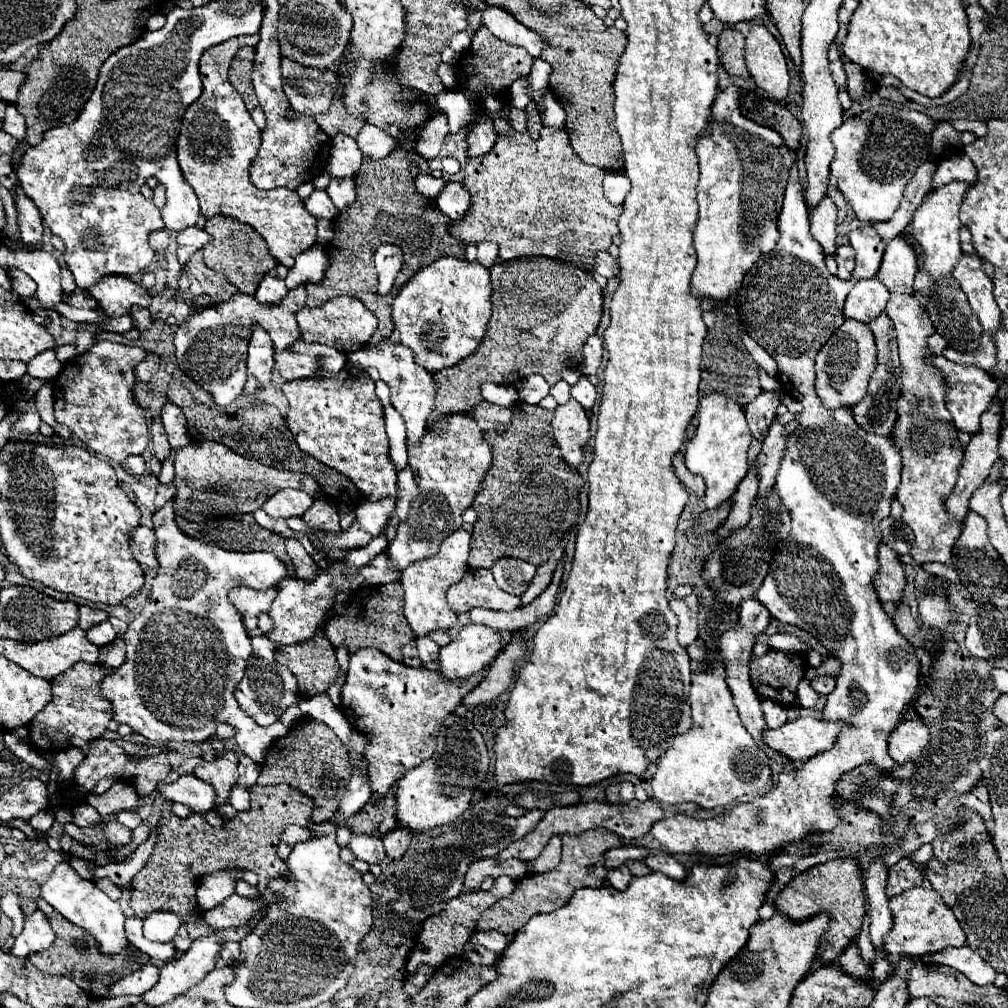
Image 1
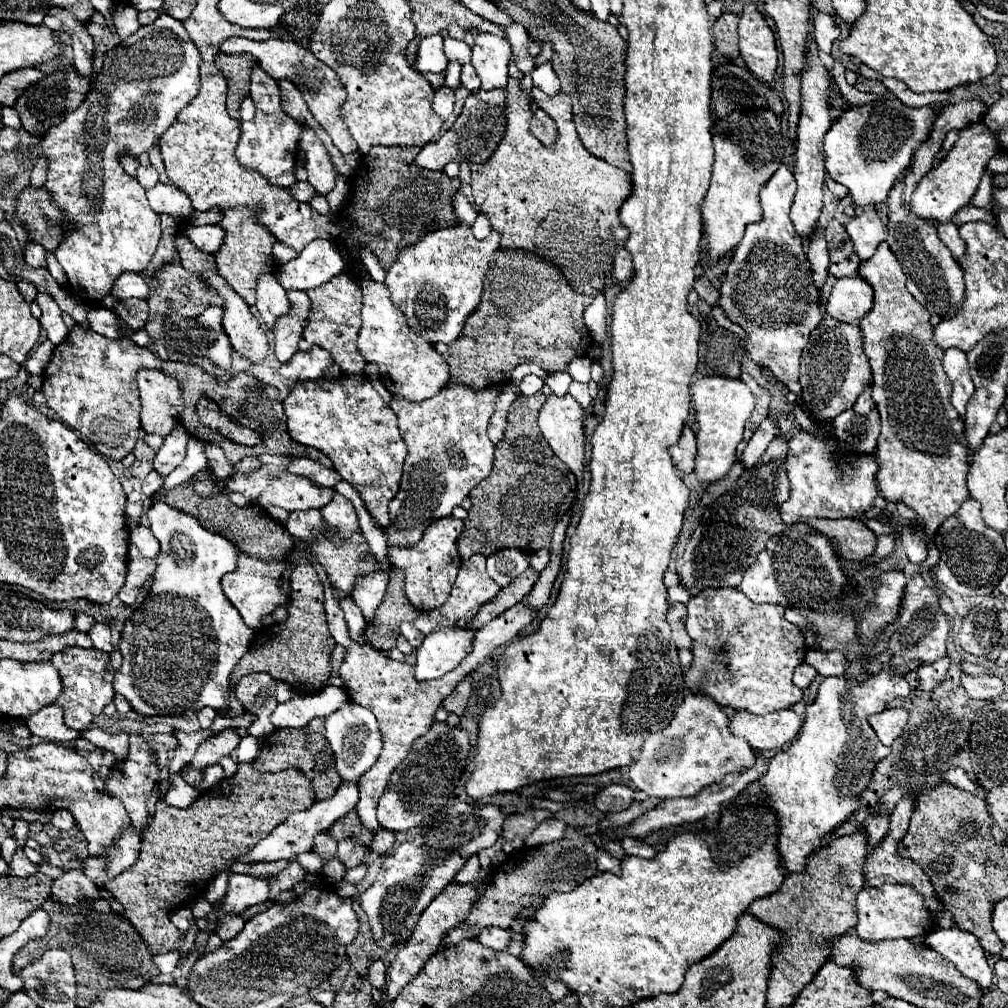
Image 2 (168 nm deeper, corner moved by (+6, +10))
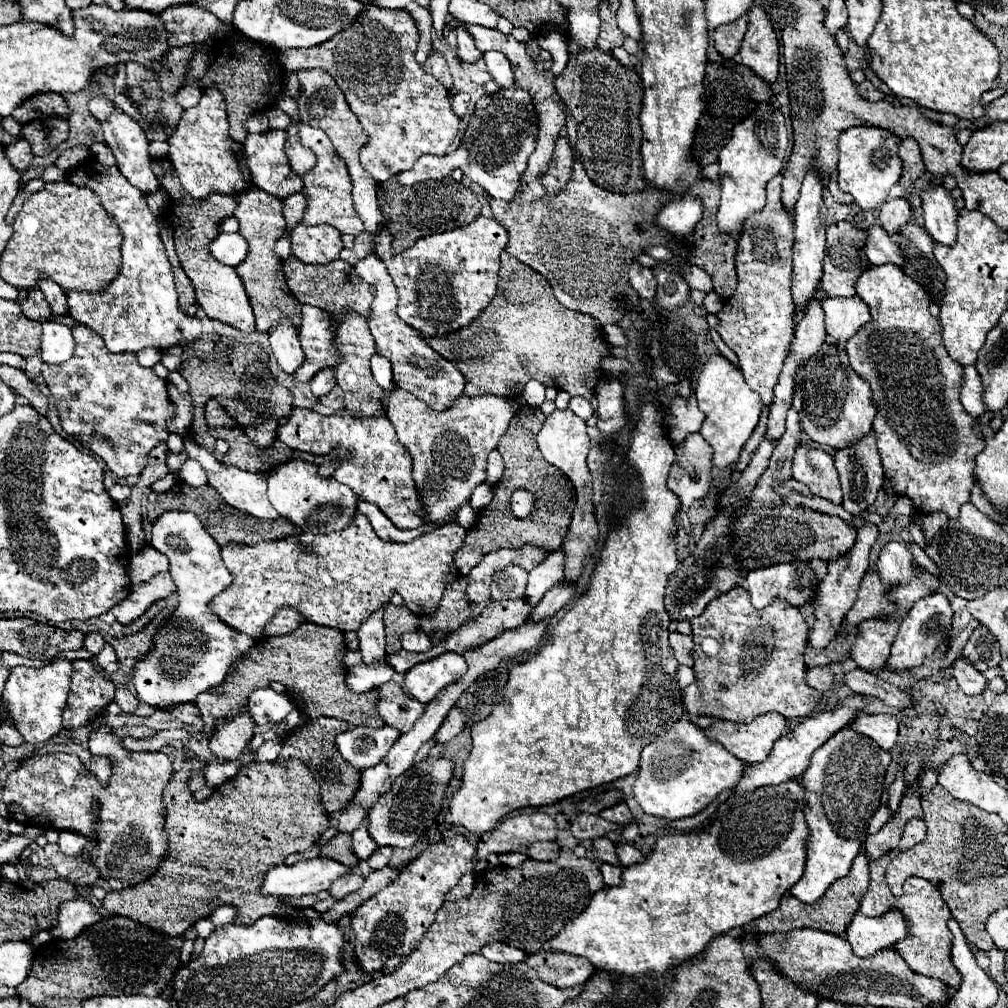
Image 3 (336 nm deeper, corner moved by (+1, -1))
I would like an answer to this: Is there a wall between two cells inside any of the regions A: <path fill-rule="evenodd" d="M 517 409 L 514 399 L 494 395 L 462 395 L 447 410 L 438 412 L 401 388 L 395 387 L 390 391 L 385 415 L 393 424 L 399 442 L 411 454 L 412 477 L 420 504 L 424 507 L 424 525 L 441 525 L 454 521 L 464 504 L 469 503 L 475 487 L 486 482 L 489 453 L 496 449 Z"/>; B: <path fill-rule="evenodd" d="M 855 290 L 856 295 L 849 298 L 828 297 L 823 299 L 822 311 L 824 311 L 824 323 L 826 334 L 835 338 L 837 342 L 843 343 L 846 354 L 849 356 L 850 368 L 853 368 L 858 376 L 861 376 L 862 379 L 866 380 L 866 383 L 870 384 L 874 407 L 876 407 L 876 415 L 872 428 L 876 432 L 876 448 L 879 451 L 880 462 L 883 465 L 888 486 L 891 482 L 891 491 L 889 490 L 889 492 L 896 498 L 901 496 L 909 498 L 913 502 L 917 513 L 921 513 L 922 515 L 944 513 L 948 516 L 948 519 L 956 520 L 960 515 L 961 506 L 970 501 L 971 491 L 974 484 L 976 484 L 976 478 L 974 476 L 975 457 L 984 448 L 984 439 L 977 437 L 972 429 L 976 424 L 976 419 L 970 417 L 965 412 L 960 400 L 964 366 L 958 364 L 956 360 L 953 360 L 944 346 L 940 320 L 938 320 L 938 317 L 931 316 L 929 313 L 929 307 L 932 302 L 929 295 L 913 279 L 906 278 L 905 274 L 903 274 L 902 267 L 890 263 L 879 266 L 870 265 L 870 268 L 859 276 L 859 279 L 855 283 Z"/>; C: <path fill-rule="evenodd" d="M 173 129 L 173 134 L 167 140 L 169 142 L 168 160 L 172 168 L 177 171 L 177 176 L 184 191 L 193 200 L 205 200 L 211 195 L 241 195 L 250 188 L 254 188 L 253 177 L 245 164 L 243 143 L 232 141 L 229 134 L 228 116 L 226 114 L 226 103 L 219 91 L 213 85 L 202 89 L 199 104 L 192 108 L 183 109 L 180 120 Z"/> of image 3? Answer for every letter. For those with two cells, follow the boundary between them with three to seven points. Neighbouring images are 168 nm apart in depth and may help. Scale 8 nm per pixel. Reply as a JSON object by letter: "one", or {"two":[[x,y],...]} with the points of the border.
{"A":"one","B":{"two":[[855,295],[868,308],[870,319],[853,335],[842,342]]},"C":"one"}

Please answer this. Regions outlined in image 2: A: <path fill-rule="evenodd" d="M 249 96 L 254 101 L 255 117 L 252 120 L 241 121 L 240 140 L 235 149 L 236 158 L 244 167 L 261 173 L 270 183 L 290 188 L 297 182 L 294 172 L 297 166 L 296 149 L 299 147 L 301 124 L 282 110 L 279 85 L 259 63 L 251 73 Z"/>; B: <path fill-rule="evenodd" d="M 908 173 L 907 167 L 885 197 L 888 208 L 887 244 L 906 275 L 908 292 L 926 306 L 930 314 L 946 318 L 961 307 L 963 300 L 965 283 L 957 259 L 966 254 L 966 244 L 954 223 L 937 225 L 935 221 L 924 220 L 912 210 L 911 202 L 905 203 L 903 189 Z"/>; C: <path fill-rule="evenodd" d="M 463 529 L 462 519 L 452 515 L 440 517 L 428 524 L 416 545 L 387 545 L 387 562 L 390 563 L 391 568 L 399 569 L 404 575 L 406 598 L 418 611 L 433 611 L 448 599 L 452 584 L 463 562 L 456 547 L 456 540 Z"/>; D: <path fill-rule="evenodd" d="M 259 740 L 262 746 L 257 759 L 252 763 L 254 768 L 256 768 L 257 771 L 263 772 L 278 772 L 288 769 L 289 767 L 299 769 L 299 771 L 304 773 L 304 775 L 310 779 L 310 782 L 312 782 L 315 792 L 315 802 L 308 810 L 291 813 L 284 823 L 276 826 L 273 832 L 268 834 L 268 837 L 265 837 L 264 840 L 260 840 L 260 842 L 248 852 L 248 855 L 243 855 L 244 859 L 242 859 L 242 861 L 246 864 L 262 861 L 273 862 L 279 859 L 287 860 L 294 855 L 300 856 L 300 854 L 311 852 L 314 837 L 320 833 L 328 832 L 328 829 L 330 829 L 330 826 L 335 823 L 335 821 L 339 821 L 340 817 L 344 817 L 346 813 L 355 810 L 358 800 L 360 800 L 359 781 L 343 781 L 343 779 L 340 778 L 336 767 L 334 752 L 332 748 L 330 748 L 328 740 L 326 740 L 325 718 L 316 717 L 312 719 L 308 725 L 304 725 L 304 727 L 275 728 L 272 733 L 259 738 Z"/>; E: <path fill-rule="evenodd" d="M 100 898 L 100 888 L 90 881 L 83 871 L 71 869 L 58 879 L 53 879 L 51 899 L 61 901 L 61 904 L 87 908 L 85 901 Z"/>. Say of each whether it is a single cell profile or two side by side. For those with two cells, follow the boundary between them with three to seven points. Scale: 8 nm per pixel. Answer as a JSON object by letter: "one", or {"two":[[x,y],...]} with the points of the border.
{"A":"one","B":{"two":[[938,225],[936,227],[936,234],[939,240],[956,260]]},"C":"one","D":{"two":[[342,779],[328,798],[315,802]]},"E":"one"}

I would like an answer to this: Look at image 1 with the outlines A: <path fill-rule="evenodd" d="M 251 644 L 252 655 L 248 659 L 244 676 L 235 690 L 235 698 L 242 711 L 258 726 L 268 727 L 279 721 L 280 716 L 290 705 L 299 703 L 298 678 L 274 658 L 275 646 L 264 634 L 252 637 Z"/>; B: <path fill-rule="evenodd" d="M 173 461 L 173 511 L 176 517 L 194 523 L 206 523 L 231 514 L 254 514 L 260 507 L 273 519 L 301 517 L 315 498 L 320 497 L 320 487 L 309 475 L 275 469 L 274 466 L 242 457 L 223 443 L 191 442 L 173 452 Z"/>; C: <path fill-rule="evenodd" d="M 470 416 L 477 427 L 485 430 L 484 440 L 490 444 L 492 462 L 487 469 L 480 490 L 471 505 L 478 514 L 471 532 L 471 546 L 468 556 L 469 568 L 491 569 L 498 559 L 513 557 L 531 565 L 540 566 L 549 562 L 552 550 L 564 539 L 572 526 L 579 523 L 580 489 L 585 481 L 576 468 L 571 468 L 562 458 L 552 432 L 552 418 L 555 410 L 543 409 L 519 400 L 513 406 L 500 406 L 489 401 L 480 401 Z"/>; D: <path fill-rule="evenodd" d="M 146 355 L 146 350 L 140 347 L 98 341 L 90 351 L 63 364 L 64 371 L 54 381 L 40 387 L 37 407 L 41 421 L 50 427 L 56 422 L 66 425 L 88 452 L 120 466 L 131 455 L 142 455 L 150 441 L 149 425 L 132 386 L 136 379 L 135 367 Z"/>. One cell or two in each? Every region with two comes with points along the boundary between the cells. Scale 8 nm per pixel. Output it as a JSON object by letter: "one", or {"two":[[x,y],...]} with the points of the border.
{"A":"one","B":{"two":[[314,498],[300,488],[285,487],[275,491],[262,506]]},"C":{"two":[[513,406],[508,424],[503,429],[485,430]]},"D":{"two":[[50,382],[53,397],[52,410],[57,421]]}}

